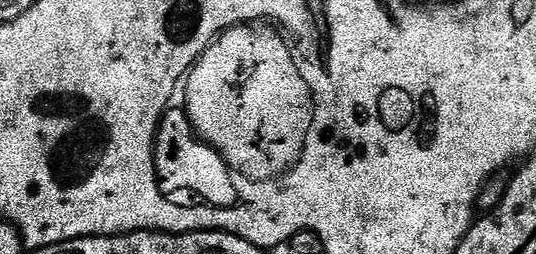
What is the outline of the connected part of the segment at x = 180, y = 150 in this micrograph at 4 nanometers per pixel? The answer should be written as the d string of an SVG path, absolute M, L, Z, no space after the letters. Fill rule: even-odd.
M179 112L161 114L159 131L152 137L150 162L157 164L155 182L166 207L179 210L211 210L232 214L241 206L239 196L243 192L241 178L235 176L235 166L230 158L213 156L205 148L197 146L189 138L189 128Z

